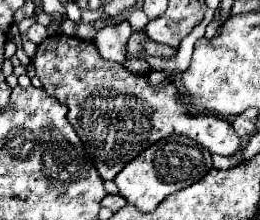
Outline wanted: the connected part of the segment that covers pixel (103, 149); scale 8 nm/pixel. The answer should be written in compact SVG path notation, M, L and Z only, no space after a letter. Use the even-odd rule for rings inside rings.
M65 34L49 36L37 46L33 64L47 94L69 106L67 118L103 180L113 180L117 170L123 170L137 154L173 134L183 134L221 156L233 156L241 146L227 120L207 114L191 116L173 82L151 86L147 74L133 74L123 64L105 62L93 42Z

